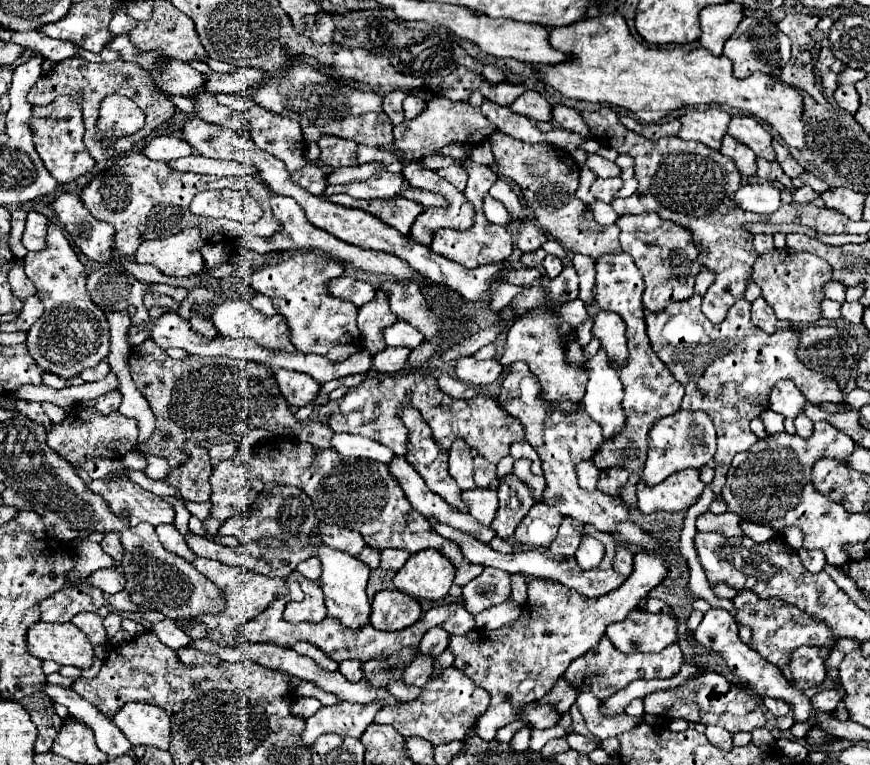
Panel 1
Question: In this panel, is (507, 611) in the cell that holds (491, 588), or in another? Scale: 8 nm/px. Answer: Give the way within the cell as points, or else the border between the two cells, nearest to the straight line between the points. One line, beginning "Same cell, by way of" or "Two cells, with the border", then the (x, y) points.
Two cells, with the border (475, 615), (510, 598)

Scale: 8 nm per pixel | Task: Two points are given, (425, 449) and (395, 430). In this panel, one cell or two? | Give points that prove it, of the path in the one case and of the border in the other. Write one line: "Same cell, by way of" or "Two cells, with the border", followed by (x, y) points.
Two cells, with the border (406, 457), (409, 431), (407, 431), (406, 425), (404, 424), (404, 422), (402, 422), (402, 419), (399, 417), (398, 412), (402, 406), (410, 407)

